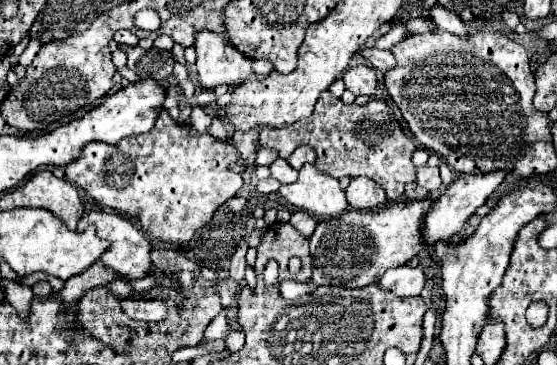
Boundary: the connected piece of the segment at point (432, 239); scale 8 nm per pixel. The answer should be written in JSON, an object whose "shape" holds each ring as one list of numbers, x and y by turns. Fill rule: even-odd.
{"shape":[[496,170,496,172,488,172,488,174,480,174,480,176,460,176,452,186,448,186,430,206,426,220,424,220,424,228,422,228,422,236,424,236,424,244,426,246,434,246,436,242,442,240,450,240,456,232,462,230,462,226,468,222,468,218,476,212,476,208,480,208,488,196,502,184,506,176,506,170]]}

